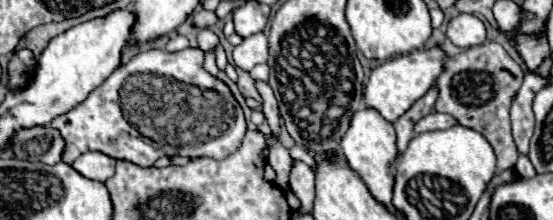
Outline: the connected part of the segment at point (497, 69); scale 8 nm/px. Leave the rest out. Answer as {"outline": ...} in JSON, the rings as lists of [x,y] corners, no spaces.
{"outline":[[[480,44],[468,48],[444,62],[444,70],[438,76],[440,96],[436,100],[436,112],[450,114],[460,126],[480,132],[494,148],[498,158],[498,170],[512,170],[518,160],[518,150],[510,134],[510,106],[524,80],[520,64],[516,64],[500,44]]]}

